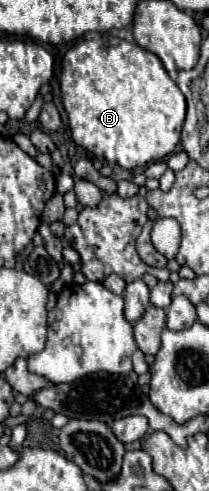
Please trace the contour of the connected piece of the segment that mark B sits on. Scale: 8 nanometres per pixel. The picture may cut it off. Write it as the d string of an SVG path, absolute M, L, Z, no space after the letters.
M106 34L100 38L76 42L62 60L60 90L74 142L94 156L106 158L110 164L114 162L122 168L140 168L166 158L180 142L180 132L186 116L184 94L170 80L160 58L146 48L140 48L138 44Z

